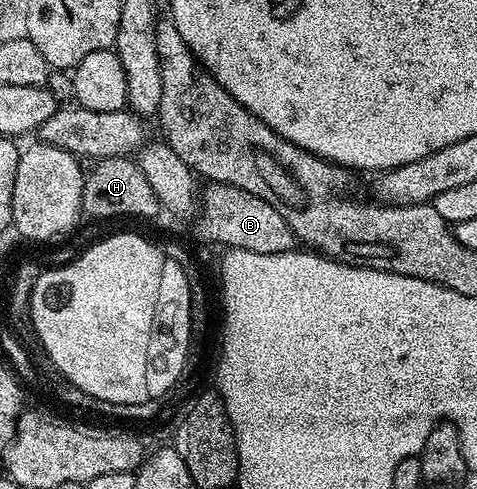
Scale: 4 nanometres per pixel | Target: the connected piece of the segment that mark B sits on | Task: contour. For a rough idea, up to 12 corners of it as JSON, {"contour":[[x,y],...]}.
{"contour":[[229,184],[201,190],[205,241],[258,254],[296,249],[285,216]]}

